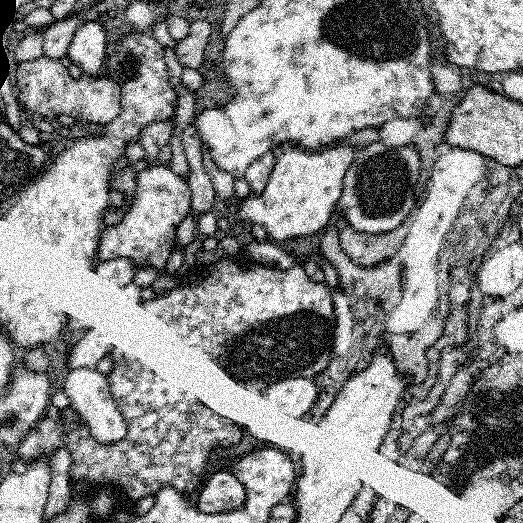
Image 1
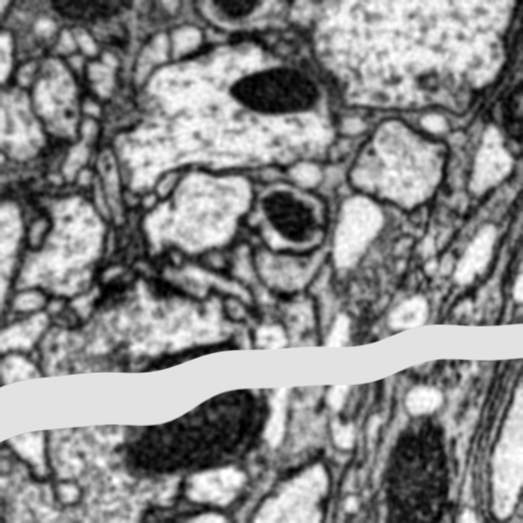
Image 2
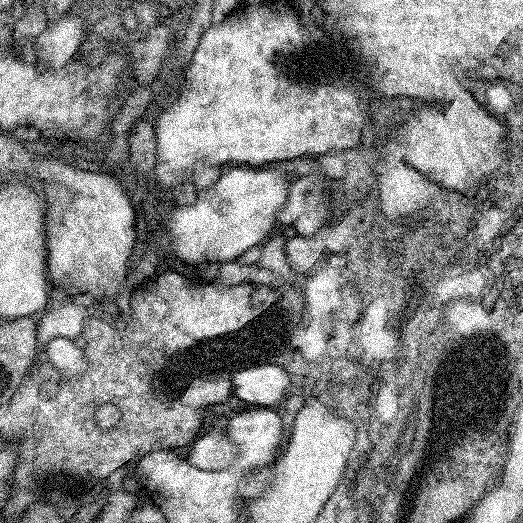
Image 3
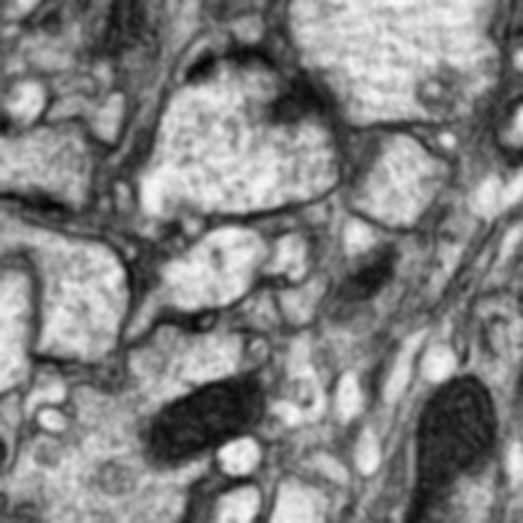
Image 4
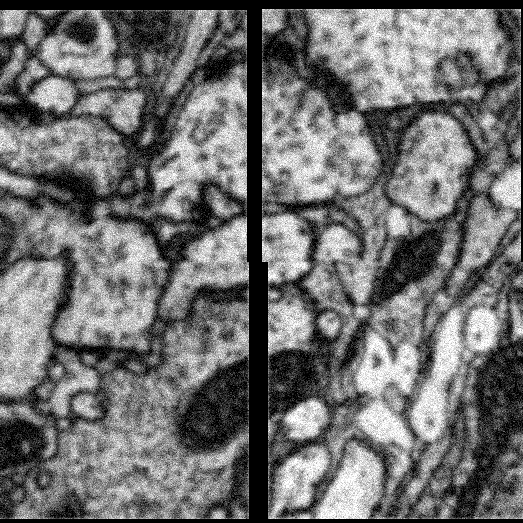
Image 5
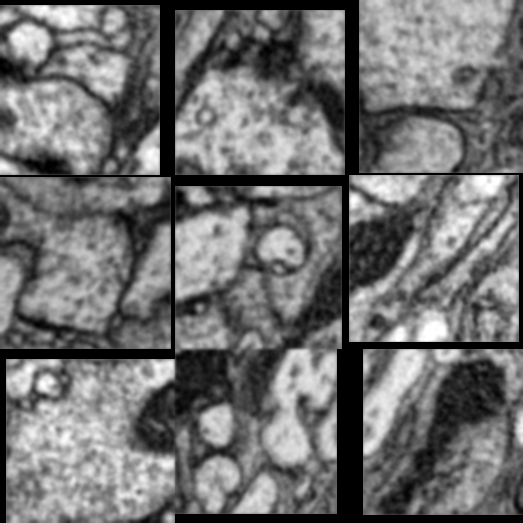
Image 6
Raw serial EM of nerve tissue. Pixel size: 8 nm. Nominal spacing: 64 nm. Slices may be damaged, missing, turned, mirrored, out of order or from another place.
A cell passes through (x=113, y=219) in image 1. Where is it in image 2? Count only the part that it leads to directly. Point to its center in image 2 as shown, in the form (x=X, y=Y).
(x=38, y=229)

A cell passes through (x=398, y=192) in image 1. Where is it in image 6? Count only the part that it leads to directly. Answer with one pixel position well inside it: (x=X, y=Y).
(x=281, y=243)

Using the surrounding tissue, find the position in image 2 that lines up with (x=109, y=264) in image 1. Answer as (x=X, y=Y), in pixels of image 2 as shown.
(x=28, y=291)

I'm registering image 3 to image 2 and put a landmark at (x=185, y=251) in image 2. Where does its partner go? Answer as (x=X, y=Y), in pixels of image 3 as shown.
(x=222, y=252)

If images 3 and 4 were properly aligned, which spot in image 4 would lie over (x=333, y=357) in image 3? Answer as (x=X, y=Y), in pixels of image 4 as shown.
(x=310, y=423)

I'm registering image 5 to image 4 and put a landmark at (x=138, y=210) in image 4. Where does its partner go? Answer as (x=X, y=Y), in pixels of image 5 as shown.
(x=174, y=193)

